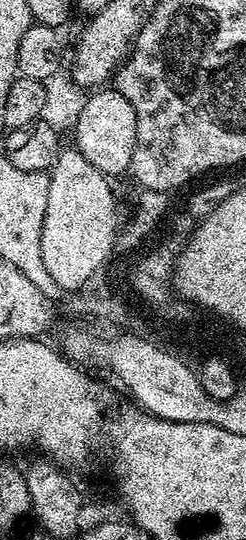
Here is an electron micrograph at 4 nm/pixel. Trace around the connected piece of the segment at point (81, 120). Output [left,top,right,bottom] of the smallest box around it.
[74,90,136,178]

